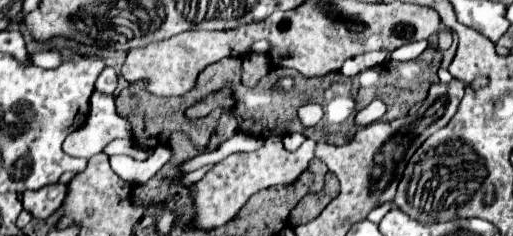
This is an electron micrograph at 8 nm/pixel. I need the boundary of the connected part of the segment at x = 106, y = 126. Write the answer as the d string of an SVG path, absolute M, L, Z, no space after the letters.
M94 91L90 97L90 113L86 123L82 129L76 129L66 137L64 151L72 157L90 159L92 155L100 153L112 139L130 135L130 123L116 113L114 97Z

